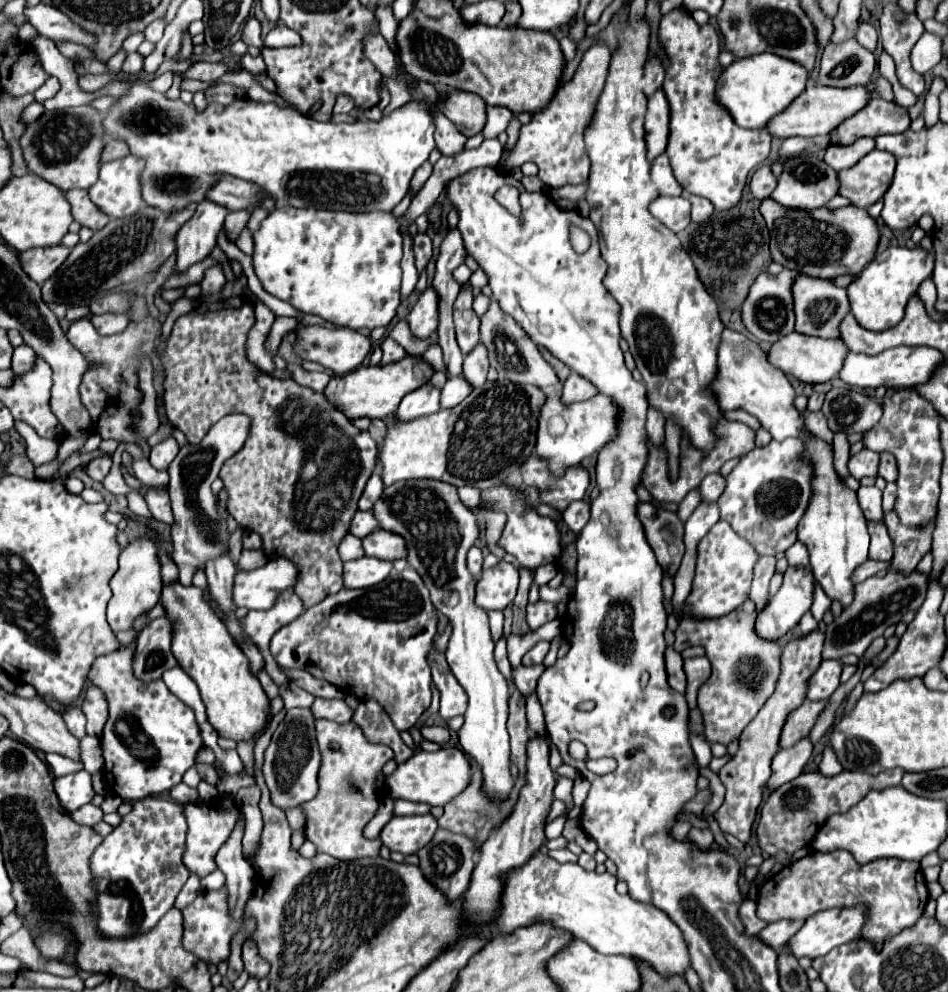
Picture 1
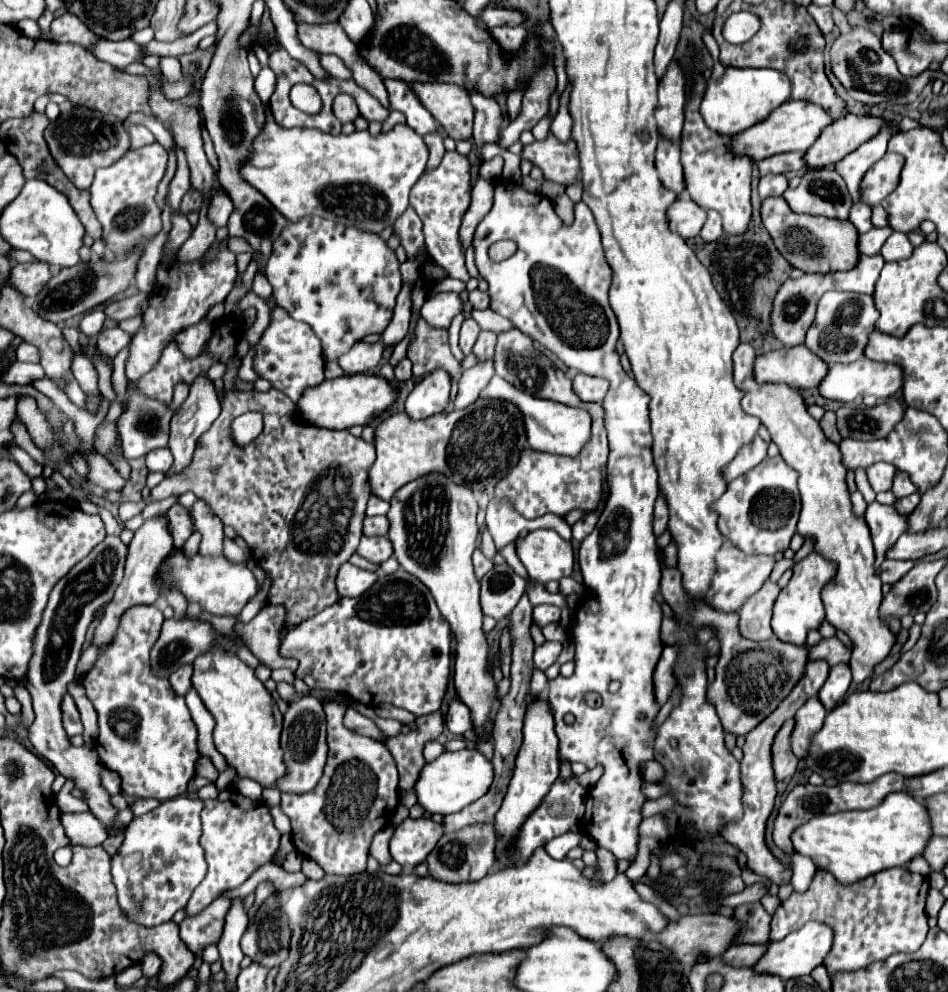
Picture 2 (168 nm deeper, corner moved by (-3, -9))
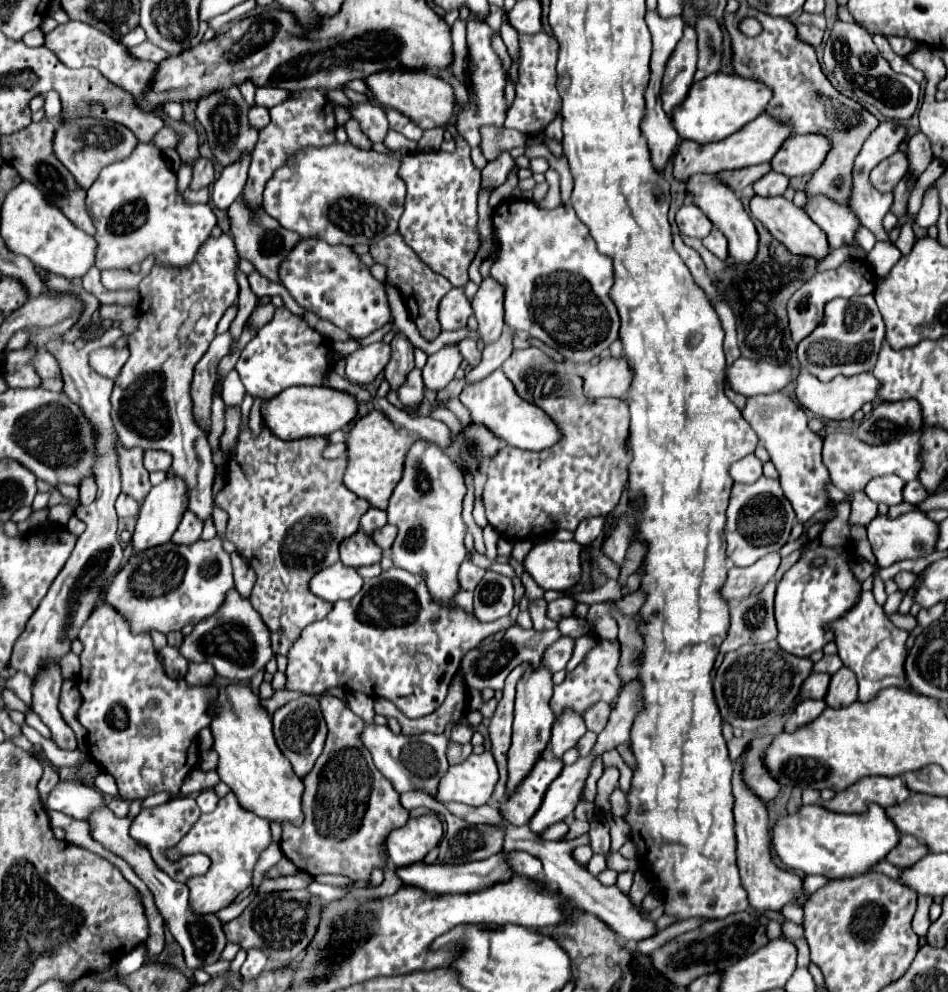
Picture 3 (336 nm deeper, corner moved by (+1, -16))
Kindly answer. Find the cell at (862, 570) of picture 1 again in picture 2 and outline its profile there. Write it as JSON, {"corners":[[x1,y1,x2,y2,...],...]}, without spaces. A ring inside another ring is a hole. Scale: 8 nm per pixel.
{"corners":[[882,561,880,565,880,579,882,583,894,583,896,579,900,579,906,571,910,571,914,565,914,561]]}

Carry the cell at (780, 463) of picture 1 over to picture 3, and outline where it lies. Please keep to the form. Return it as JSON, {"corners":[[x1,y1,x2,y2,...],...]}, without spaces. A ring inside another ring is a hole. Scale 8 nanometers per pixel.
{"corners":[[766,476,754,484,734,484,726,516,726,556,734,566,750,566,768,552,778,552,788,542,790,528,796,522,796,514,782,494,780,482]]}

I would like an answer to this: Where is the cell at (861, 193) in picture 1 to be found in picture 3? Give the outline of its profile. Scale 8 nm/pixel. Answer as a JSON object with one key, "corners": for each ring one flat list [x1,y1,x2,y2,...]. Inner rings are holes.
{"corners":[[896,152,882,160,872,172,870,172,870,182,876,190,880,192,892,192,896,184,906,176,908,172,908,160,904,152]]}

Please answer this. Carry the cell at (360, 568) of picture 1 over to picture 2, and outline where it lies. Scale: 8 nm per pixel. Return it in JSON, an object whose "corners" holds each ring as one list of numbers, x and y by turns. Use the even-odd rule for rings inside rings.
{"corners":[[344,563,336,577,336,587,342,597,360,597,360,593,368,591,376,583,378,575,372,571,364,571,350,563]]}

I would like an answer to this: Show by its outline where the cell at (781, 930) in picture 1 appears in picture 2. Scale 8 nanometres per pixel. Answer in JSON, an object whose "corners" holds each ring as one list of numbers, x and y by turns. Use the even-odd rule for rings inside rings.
{"corners":[[742,943,742,945,732,945,722,957,726,963,730,963,734,967,750,967,760,961,760,957,766,953,766,949,768,949,768,943,764,943,764,945]]}

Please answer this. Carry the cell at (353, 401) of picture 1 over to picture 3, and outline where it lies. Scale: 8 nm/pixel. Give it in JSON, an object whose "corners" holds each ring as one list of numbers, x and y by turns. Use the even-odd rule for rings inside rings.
{"corners":[[288,388,274,396,272,400,266,400,260,406,262,422,264,426,280,436,280,440,294,440,304,436,328,436,330,432,336,432,344,426,348,426,356,416,356,400,354,396,346,392,338,392,334,388]]}

